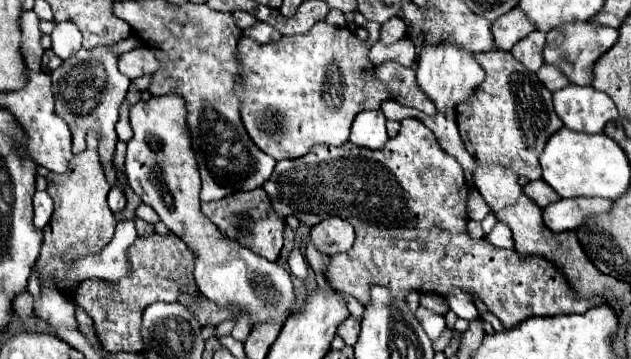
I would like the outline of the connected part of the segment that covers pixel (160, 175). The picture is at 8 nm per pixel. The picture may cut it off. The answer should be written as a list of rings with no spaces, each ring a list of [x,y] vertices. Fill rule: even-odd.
[[[166,94],[166,96],[150,96],[150,100],[140,100],[138,104],[130,106],[130,126],[134,130],[132,140],[128,142],[128,152],[126,152],[126,178],[132,190],[142,198],[144,204],[152,206],[160,220],[168,226],[170,232],[174,232],[180,240],[186,242],[186,246],[194,252],[194,278],[196,286],[202,296],[218,304],[220,308],[228,306],[240,306],[240,314],[248,314],[252,326],[260,322],[278,322],[284,324],[286,318],[292,314],[294,306],[294,288],[290,274],[276,262],[268,262],[262,256],[256,256],[252,250],[240,246],[236,240],[226,240],[222,242],[220,230],[202,214],[200,210],[200,174],[192,150],[192,138],[190,138],[190,128],[186,122],[186,104],[184,98],[178,94]]]

